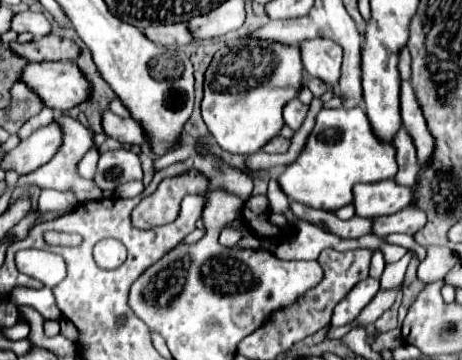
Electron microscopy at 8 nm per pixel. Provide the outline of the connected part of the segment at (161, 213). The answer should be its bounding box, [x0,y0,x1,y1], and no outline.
[132,170,208,228]

